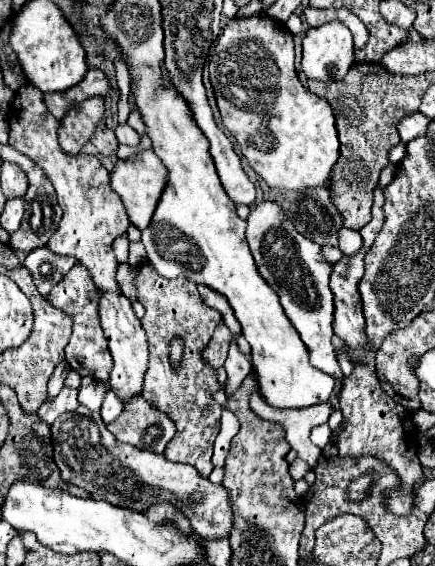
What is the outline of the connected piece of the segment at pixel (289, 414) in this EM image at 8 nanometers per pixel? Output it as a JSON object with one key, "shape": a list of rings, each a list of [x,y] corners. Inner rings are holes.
{"shape":[[[251,394],[251,410],[255,410],[259,416],[263,416],[265,420],[271,422],[279,422],[285,428],[287,434],[287,442],[291,444],[293,450],[297,450],[299,458],[305,460],[311,468],[317,466],[317,460],[321,456],[321,448],[317,448],[315,444],[311,444],[309,434],[315,426],[319,424],[327,424],[329,416],[333,414],[333,404],[321,402],[309,408],[293,408],[293,410],[281,410],[281,408],[273,408],[269,406],[259,394]]]}

